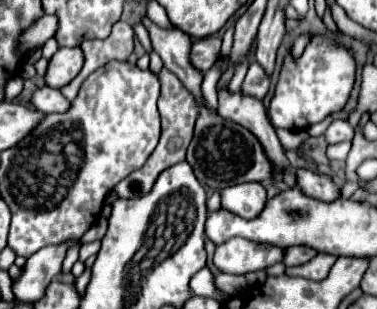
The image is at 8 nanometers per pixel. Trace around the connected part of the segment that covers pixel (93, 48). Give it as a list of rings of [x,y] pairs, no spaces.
[[[116,22],[110,36],[104,38],[104,40],[86,40],[82,42],[82,50],[84,50],[84,56],[86,56],[86,62],[84,62],[84,68],[80,70],[80,74],[70,80],[66,86],[60,88],[60,92],[72,100],[76,94],[78,94],[78,88],[80,88],[80,82],[86,80],[88,74],[92,74],[96,68],[104,66],[108,60],[126,60],[132,52],[132,38],[134,38],[134,32],[132,28],[126,24],[126,22]]]

